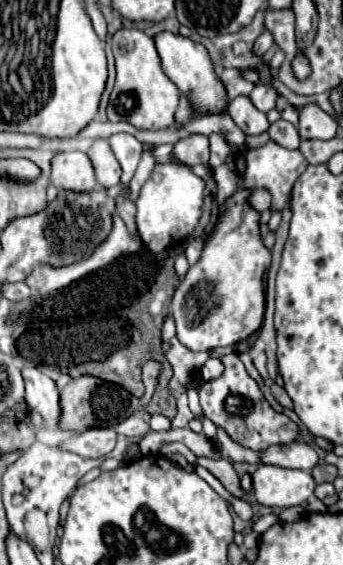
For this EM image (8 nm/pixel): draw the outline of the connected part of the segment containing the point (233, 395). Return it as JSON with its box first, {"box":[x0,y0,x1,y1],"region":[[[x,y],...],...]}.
{"box":[199,353,297,453],"region":[[[235,353],[225,355],[223,359],[225,373],[219,379],[203,381],[199,385],[199,401],[203,407],[203,413],[217,425],[223,427],[233,441],[237,441],[243,447],[249,447],[257,453],[265,451],[269,445],[277,443],[291,443],[297,439],[297,425],[277,411],[271,409],[271,405],[263,399],[261,389],[257,383],[247,375],[243,363]]]}

